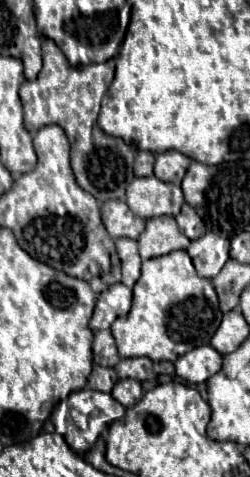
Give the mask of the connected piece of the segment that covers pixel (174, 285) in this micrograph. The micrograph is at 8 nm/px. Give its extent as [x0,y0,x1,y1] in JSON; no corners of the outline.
[111,250,223,362]

